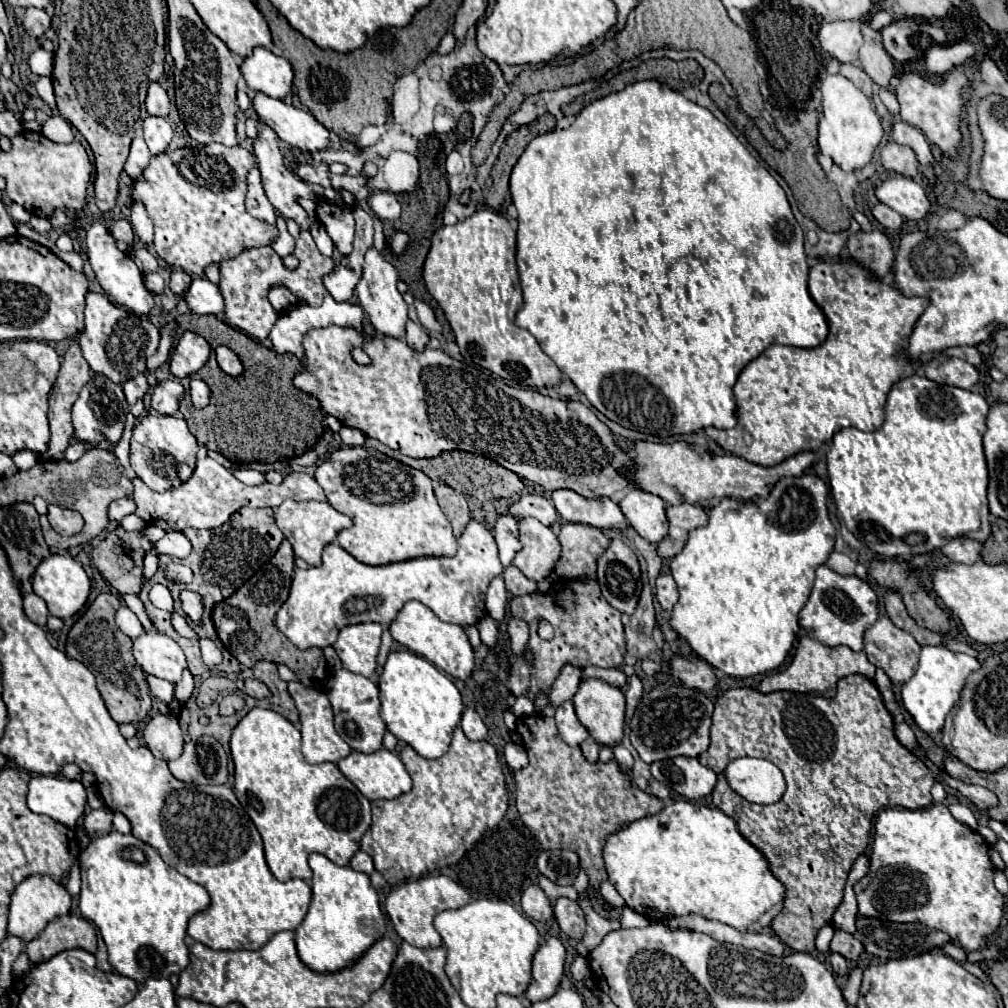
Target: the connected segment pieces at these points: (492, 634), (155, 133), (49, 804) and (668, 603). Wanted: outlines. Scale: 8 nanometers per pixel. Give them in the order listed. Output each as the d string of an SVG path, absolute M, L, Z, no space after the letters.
M489 615L483 617L481 621L477 621L477 629L481 633L481 641L487 645L487 647L495 647L497 645L497 635L499 635L499 629L497 629L497 621L491 619Z
M147 117L143 123L143 133L151 155L163 153L173 139L173 129L165 117Z
M35 775L29 781L27 807L33 813L49 815L67 827L77 825L85 803L87 791L81 781L71 781L63 775Z
M659 575L655 581L655 587L657 587L657 601L663 607L663 611L671 611L679 599L677 583L673 581L671 575Z

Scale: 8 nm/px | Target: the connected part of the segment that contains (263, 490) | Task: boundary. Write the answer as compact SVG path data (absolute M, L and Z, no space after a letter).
M211 457L199 459L191 479L175 489L165 491L165 493L157 493L157 491L149 489L141 479L135 479L133 485L135 485L133 501L137 505L135 515L141 517L147 525L155 525L165 531L169 531L169 529L183 531L185 527L215 529L215 527L221 527L241 507L271 507L271 509L275 509L281 505L283 499L295 499L295 501L307 501L307 499L323 501L325 499L325 491L309 473L291 471L291 473L283 475L283 481L279 485L267 483L267 481L261 485L245 485Z

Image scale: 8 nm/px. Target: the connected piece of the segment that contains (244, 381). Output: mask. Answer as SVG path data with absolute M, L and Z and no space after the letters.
M185 313L177 317L177 323L179 331L193 331L205 337L211 347L221 343L231 345L245 367L243 377L229 377L219 371L215 355L211 353L203 371L197 371L197 377L211 385L211 403L207 407L183 407L187 425L197 441L205 443L213 451L223 453L233 463L271 463L275 459L289 459L293 455L301 455L315 443L323 429L323 411L315 397L295 389L293 385L293 375L301 369L301 363L295 355L279 355L271 349L263 349L263 345L215 315L199 317L195 313Z

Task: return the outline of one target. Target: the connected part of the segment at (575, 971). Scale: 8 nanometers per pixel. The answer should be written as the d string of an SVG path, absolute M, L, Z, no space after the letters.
M577 955L575 961L571 963L571 975L573 979L581 985L585 979L591 979L591 971L589 971L589 965L587 965L587 959L583 955Z

